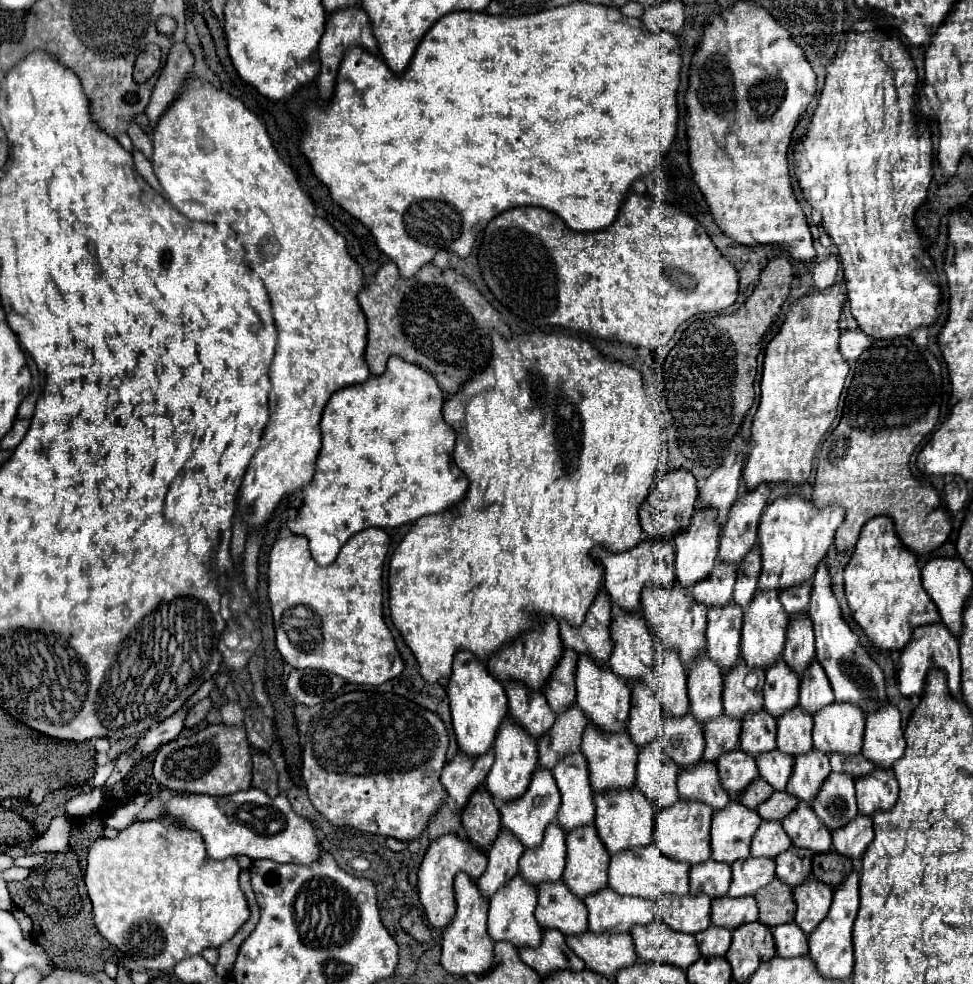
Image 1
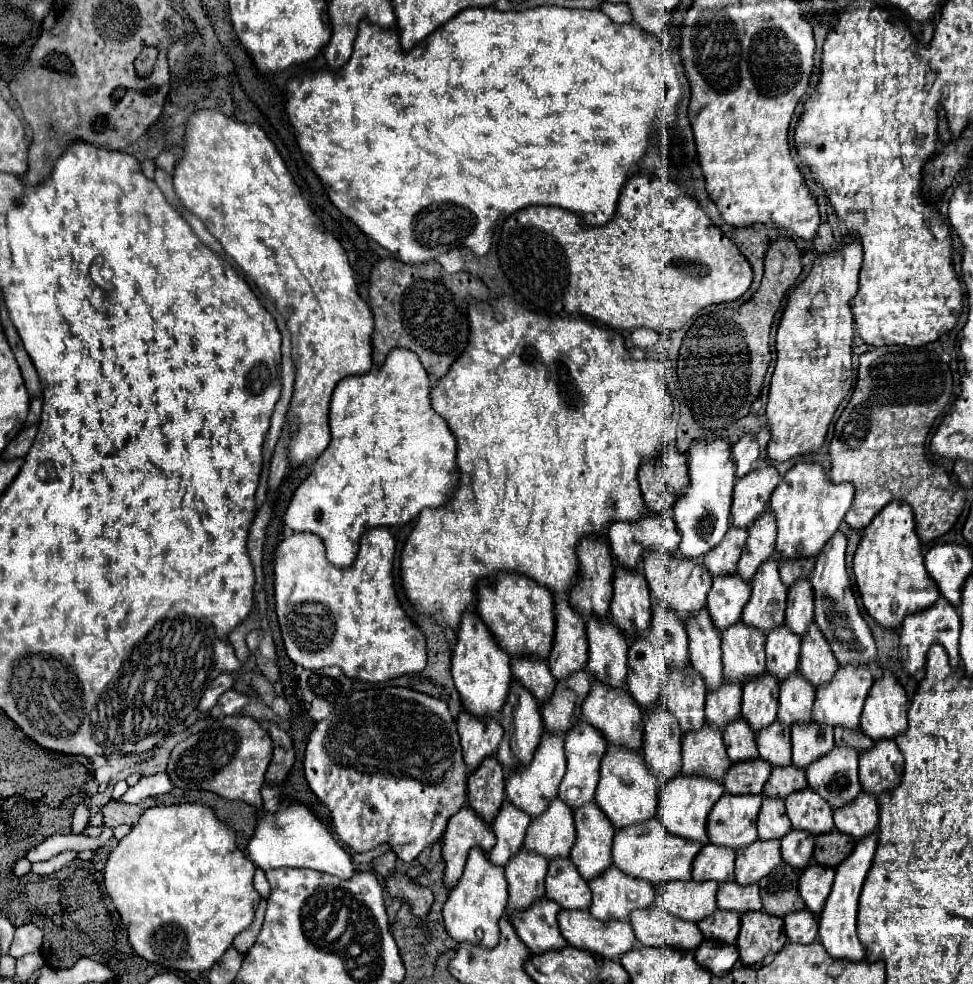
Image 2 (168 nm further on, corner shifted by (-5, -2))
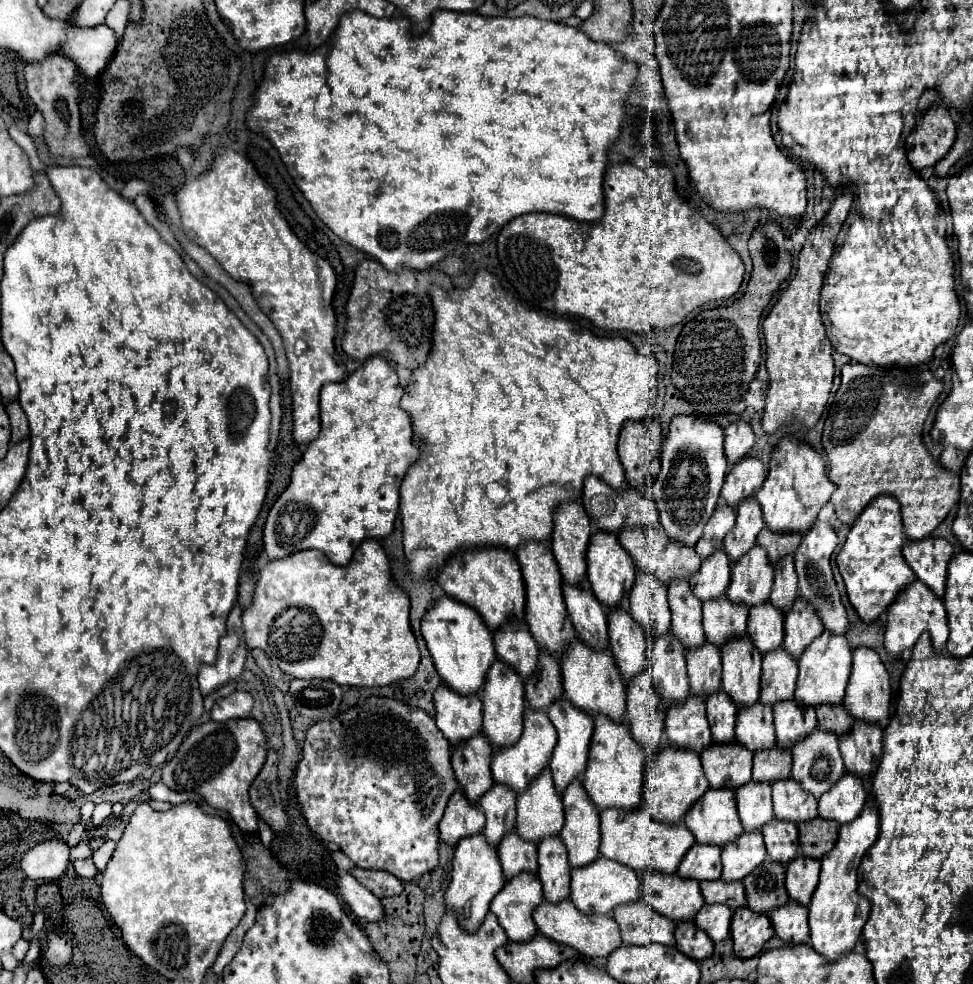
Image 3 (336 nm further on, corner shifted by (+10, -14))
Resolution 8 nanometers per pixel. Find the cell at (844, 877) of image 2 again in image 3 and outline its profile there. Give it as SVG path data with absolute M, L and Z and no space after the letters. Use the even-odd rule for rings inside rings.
M866 804L860 820L856 820L856 824L848 824L848 828L840 828L840 840L836 842L836 848L828 852L828 856L824 856L820 882L808 906L808 922L812 948L828 962L836 962L838 958L854 950L862 926L868 920L870 904L868 900L856 894L858 886L856 878L860 860L866 854L866 850L876 842L876 838L878 838L878 812L872 804Z

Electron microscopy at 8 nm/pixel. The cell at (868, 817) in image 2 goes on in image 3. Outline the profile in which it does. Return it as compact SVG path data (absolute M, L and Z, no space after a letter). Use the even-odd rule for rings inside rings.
M844 774L844 780L818 800L818 814L822 820L834 820L840 826L854 822L866 804L866 786L852 774Z

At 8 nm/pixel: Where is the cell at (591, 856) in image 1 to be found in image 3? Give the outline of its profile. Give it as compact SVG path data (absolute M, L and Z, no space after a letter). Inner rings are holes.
M572 784L562 796L566 822L562 828L562 842L568 850L568 862L572 868L582 868L598 858L600 844L600 814L580 792L580 784Z

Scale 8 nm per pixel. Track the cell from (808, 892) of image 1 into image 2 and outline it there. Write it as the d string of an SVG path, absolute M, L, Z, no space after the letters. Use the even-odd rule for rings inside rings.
M809 864L803 868L799 878L799 892L805 900L805 906L817 916L823 910L823 904L833 886L833 868L823 868L821 864Z

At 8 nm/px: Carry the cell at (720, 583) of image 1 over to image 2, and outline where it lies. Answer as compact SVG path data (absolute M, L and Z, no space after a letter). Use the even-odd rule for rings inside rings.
M729 528L727 536L723 536L723 540L715 548L711 548L707 556L703 556L707 570L713 576L733 574L737 570L737 560L741 556L745 540L747 540L747 532L739 532L739 528Z

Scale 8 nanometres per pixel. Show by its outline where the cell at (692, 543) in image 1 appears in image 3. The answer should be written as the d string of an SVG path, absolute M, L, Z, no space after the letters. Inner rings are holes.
M688 414L674 416L668 438L662 444L662 468L652 482L652 498L660 512L664 532L678 544L694 548L702 538L704 526L718 506L728 462L724 456L724 432L716 422L704 422Z

